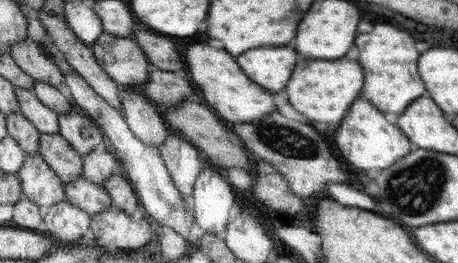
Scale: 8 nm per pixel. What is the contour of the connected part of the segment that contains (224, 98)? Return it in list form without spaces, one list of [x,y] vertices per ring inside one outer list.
[[[188,44],[181,50],[183,61],[188,71],[188,79],[202,94],[201,100],[218,116],[228,123],[245,123],[258,120],[276,111],[272,93],[256,84],[248,77],[238,60],[224,49],[210,47],[208,44]]]

